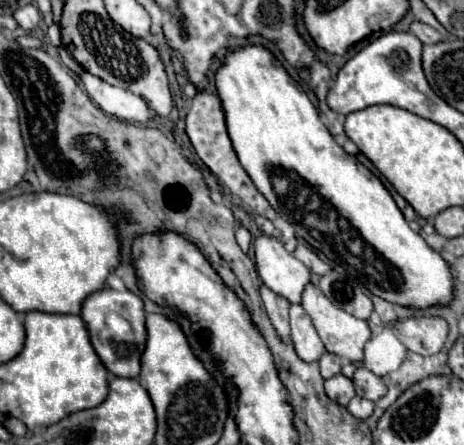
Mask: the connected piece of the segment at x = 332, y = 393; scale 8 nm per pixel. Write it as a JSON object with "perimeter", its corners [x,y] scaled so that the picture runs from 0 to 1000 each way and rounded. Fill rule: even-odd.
{"perimeter":[[[724,840],[724,845],[707,849],[698,858],[698,876],[703,876],[707,894],[720,899],[720,903],[728,903],[733,912],[746,912],[763,894],[763,885],[767,885],[759,854],[746,849],[746,845],[737,845],[737,840]]]}

